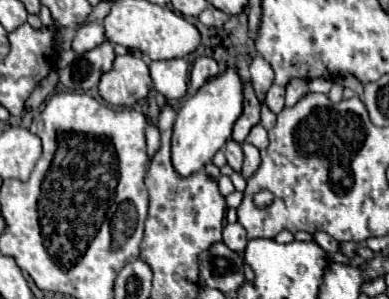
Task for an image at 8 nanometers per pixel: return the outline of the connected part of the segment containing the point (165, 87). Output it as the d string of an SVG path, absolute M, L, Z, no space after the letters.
M169 59L169 61L153 61L149 65L151 79L155 89L165 95L165 99L181 99L187 89L189 63L187 59Z

